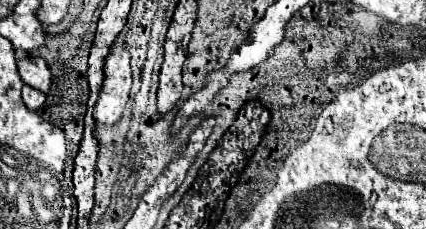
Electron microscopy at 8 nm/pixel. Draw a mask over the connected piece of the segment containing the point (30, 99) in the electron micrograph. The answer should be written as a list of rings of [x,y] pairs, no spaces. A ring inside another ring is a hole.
[[[25,84],[23,86],[23,102],[25,102],[25,106],[29,110],[39,110],[43,106],[43,102],[45,102],[45,94]]]

